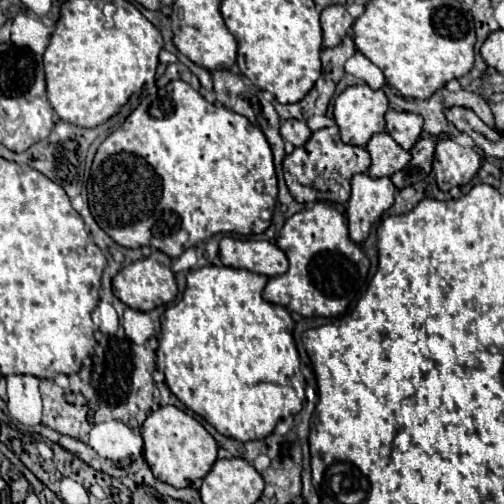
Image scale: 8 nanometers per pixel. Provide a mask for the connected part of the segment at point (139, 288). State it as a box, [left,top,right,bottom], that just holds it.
[112,250,178,312]

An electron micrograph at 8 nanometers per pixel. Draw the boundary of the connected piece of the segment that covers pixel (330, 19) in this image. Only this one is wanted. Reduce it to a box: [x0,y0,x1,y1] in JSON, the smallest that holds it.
[320,4,354,48]

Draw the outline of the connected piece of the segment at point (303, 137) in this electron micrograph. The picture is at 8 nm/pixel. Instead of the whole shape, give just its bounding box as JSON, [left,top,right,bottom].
[280,120,312,146]

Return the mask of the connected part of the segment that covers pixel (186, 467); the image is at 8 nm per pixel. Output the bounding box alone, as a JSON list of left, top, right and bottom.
[142,406,218,488]

